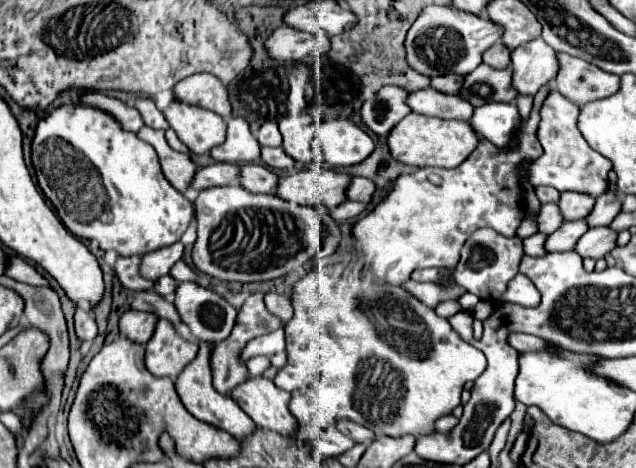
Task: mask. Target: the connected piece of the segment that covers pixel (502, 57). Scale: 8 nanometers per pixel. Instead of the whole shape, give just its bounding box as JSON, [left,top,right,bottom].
[483,42,509,68]

